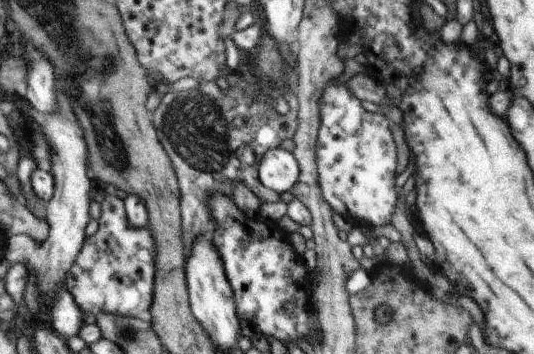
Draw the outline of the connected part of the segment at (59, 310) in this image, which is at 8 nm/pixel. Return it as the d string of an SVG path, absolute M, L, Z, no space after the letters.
M61 287L53 297L51 305L53 323L51 327L63 338L80 337L81 327L87 325L83 320L83 309L77 305L73 293L67 287Z

